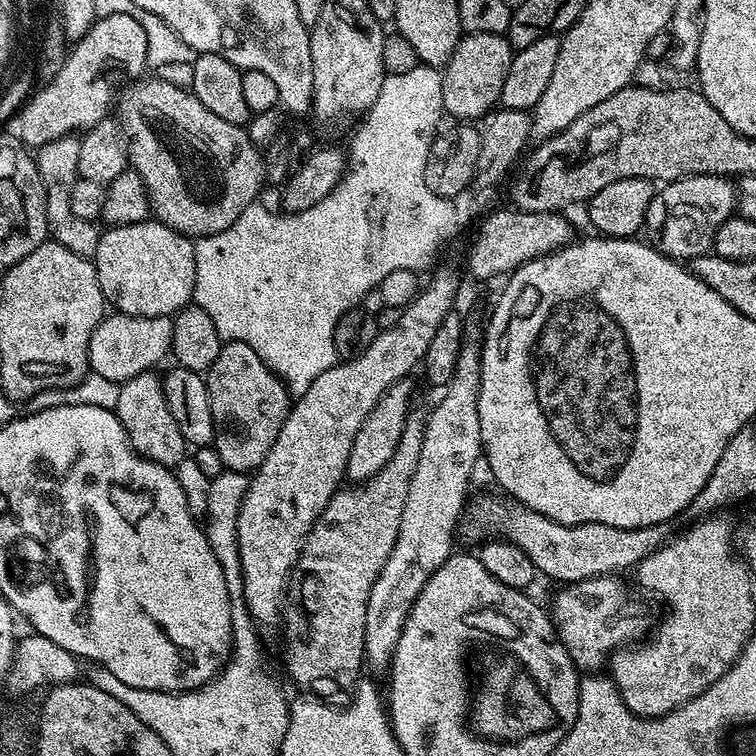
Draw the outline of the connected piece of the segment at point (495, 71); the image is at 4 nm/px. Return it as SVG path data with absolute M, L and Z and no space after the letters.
M469 32L461 35L459 42L456 44L456 49L450 54L448 63L442 69L442 102L444 103L444 111L450 117L453 116L453 121L456 122L476 122L481 118L487 117L499 105L500 91L502 90L502 82L506 82L506 74L510 70L510 62L514 55L514 49L508 43L507 35L499 36L498 34L478 34L477 32Z

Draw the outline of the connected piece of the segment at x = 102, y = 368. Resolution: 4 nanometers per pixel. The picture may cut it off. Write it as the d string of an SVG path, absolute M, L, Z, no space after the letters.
M125 312L105 315L104 321L90 334L88 367L93 372L110 378L110 382L123 384L143 372L151 372L156 363L169 355L172 347L172 317L142 318L128 316Z

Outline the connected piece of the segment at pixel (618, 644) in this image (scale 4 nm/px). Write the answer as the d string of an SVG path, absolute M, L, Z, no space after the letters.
M609 574L579 580L577 584L561 587L561 592L552 600L550 615L555 635L577 669L603 669L600 667L609 663L613 652L619 652L633 641L643 641L653 627L654 620L648 617L647 606L638 597L628 593L627 586L620 578L619 575Z

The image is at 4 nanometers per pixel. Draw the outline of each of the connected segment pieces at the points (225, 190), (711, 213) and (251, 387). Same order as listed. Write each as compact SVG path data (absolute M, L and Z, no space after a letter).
M159 78L144 79L132 82L121 96L119 93L118 127L126 141L131 171L140 175L144 189L148 191L151 215L189 238L213 236L226 230L226 226L230 226L246 206L257 203L259 196L256 195L260 187L265 187L261 149L250 142L241 125L226 122L226 118L218 118L218 114L206 110L206 106L202 106L187 87L172 85Z
M694 175L669 182L660 189L646 210L643 231L648 232L647 239L673 260L690 262L694 257L707 255L715 247L718 228L735 213L735 185L727 177Z
M241 340L220 345L214 366L206 373L210 414L213 415L214 447L229 472L251 473L266 458L282 422L286 422L290 393L284 381Z

